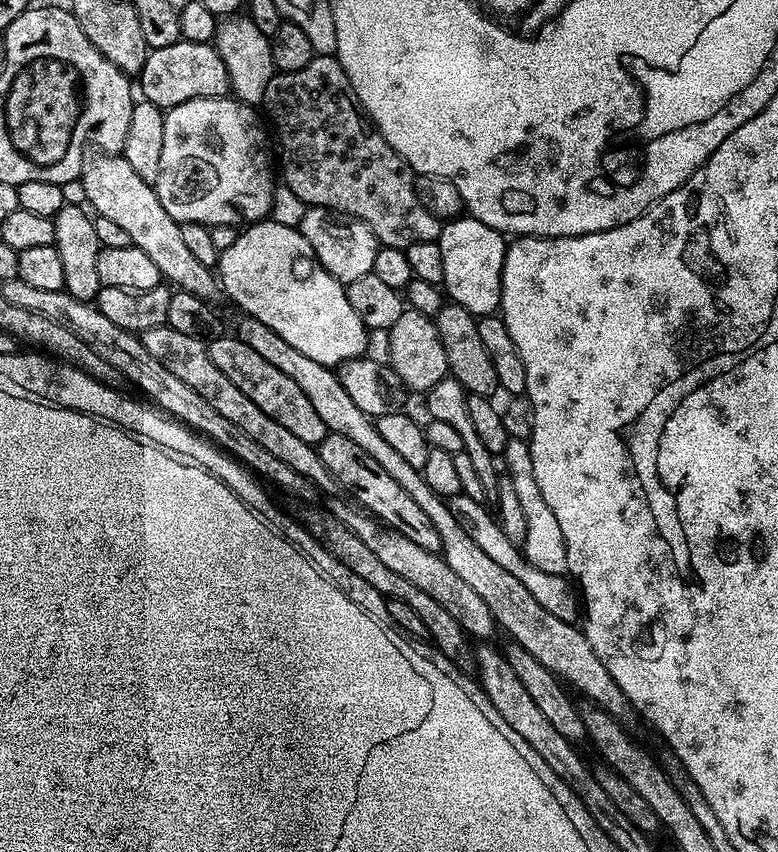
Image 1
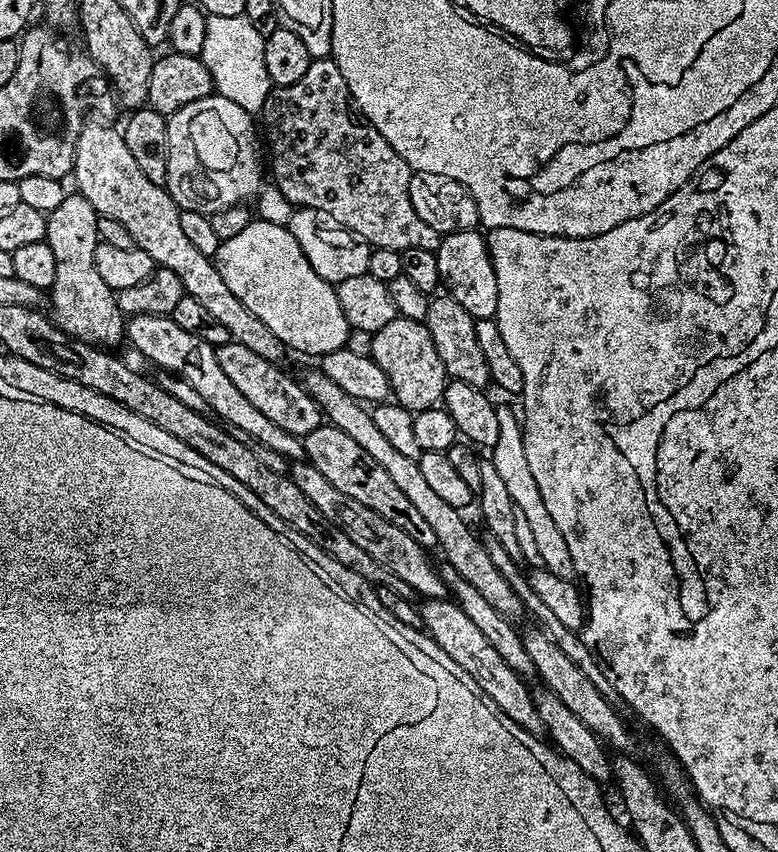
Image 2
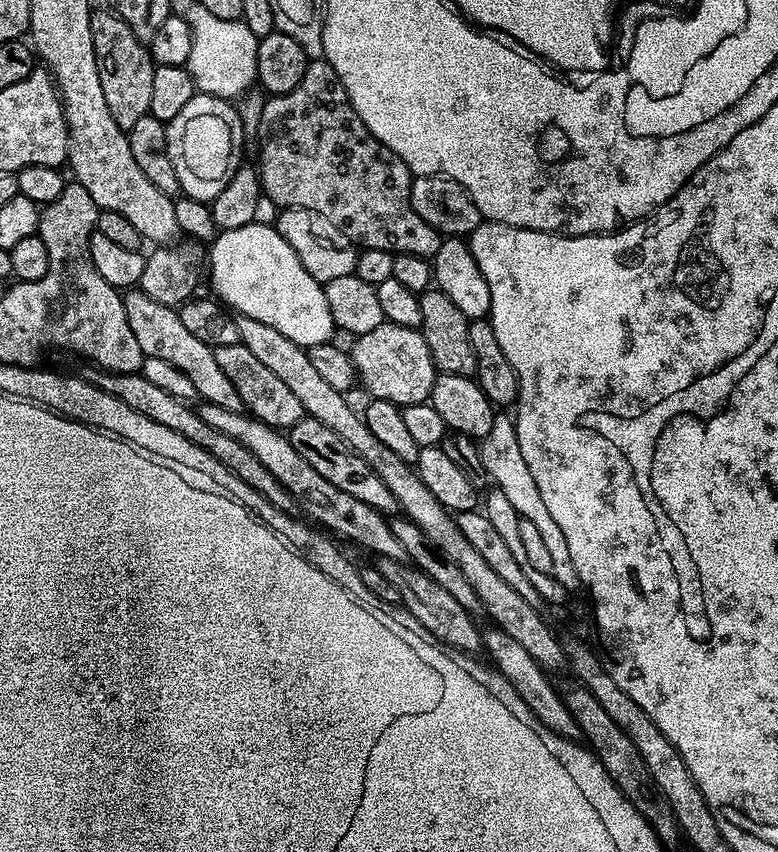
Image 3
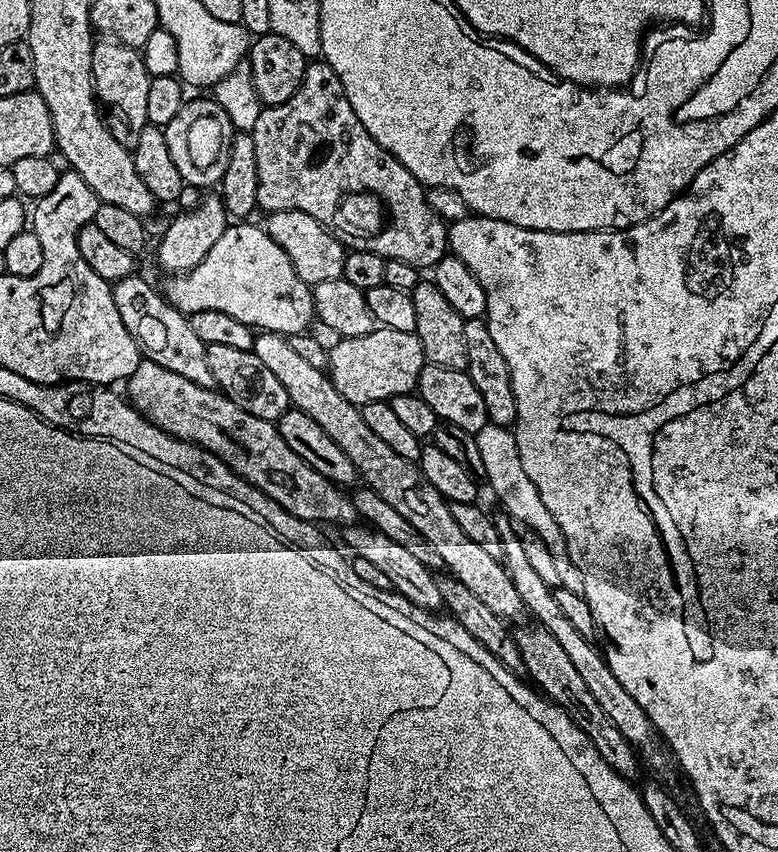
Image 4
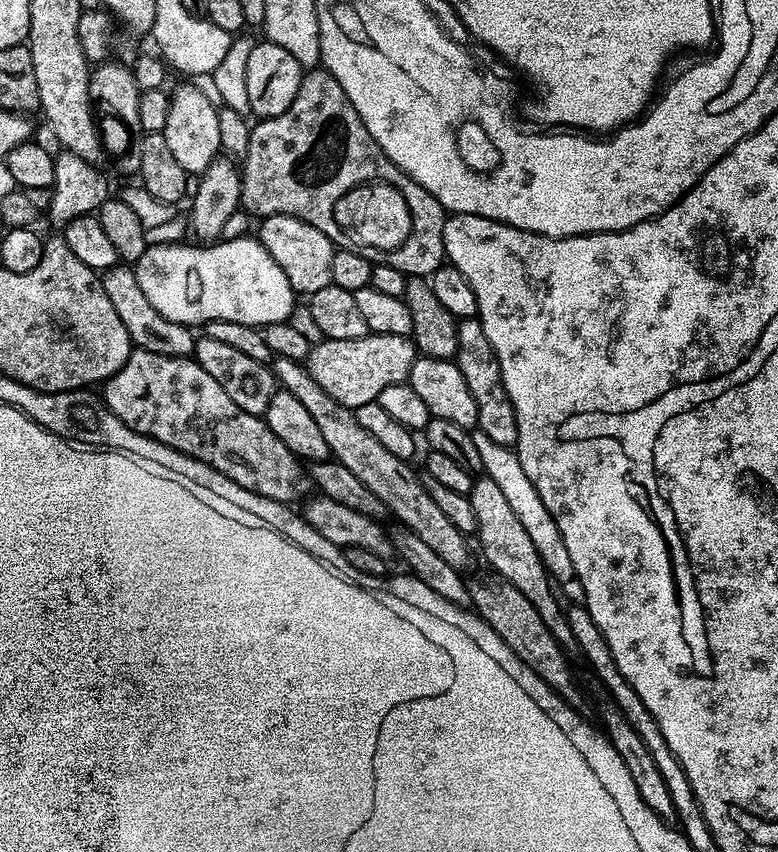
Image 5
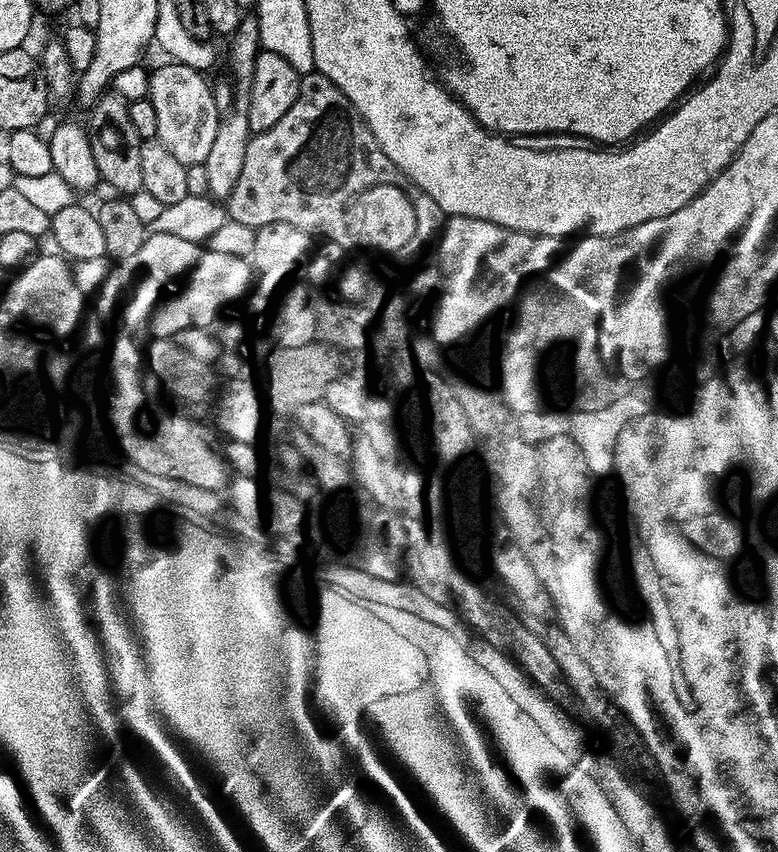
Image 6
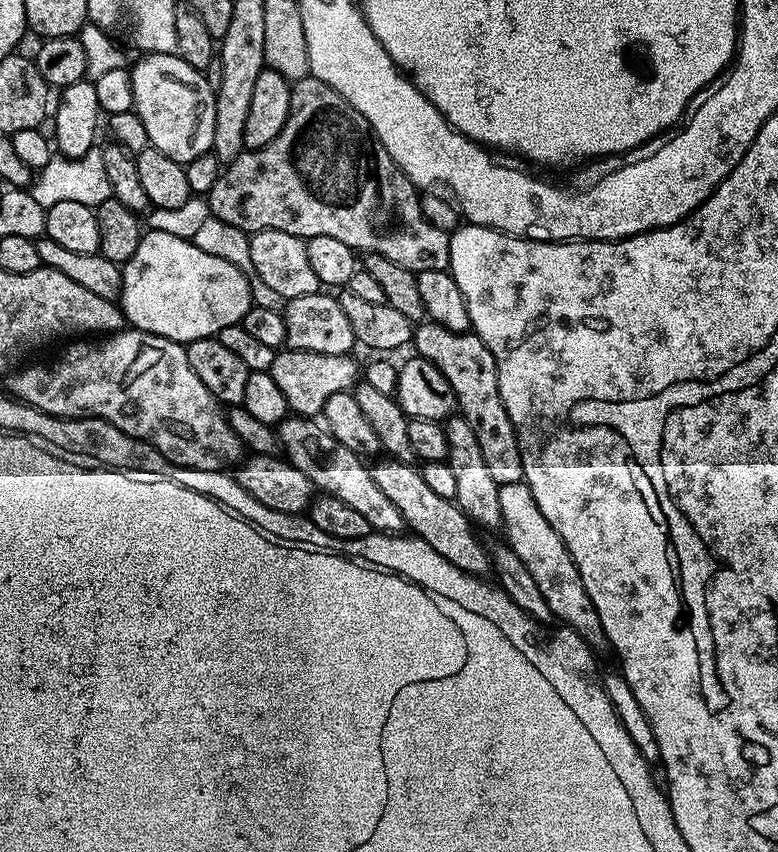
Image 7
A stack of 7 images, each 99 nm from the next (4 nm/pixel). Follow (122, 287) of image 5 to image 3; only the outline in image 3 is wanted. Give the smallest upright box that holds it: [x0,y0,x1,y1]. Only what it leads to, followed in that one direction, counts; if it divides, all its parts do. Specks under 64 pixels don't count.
[123,290,245,411]

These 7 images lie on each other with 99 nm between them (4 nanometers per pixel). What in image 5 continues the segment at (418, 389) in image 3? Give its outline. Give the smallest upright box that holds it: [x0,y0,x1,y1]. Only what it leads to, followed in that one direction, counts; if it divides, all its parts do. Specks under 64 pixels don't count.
[306,332,418,410]

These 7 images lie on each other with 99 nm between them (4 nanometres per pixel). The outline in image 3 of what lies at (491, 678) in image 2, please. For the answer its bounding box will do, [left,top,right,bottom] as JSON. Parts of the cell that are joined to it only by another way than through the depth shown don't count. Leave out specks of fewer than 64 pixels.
[375,556,482,654]

